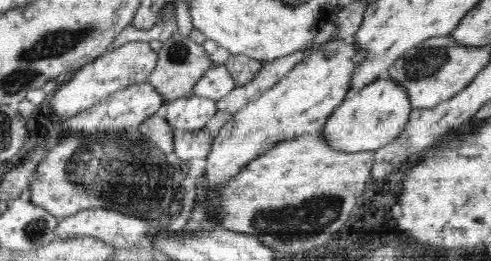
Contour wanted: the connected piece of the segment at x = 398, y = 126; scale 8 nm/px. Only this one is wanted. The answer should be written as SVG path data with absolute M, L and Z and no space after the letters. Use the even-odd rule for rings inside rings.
M388 76L362 87L359 91L349 90L344 102L334 109L322 127L322 135L328 144L337 151L345 153L359 153L361 151L377 151L385 144L389 144L407 123L412 107L404 87Z

